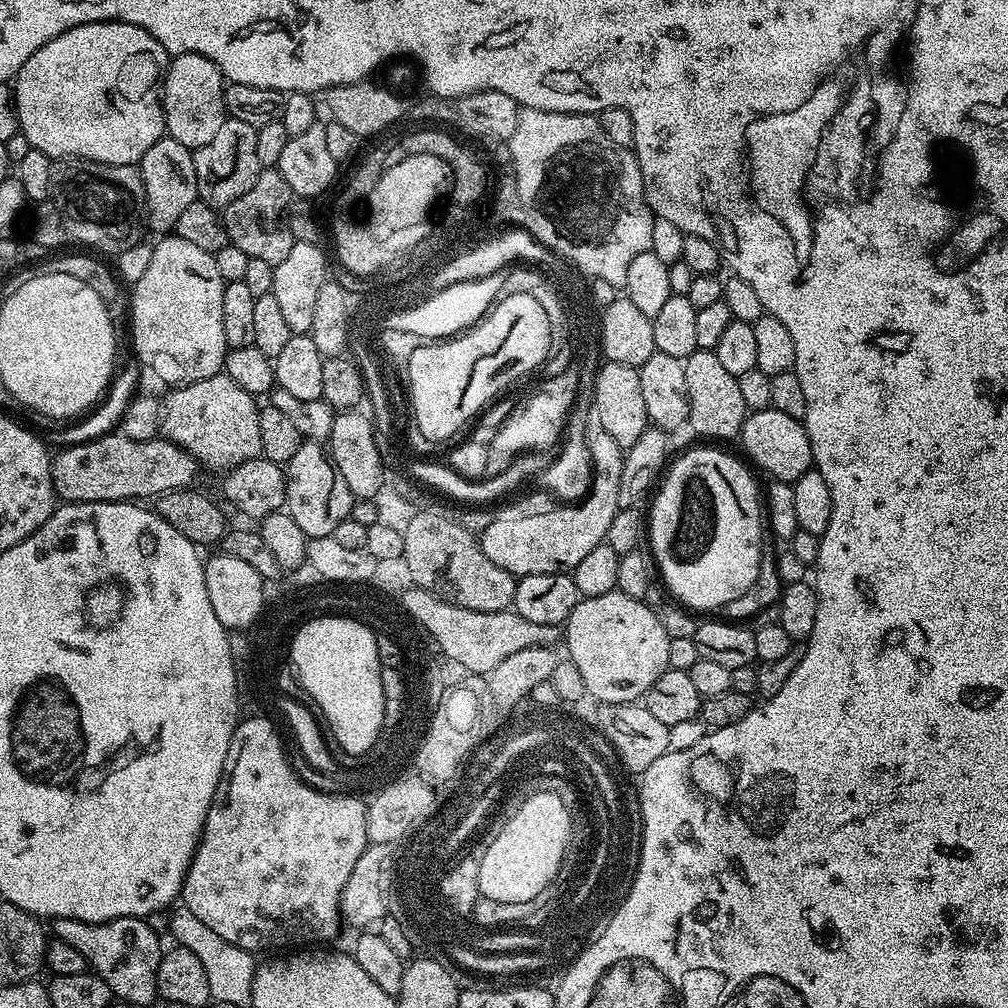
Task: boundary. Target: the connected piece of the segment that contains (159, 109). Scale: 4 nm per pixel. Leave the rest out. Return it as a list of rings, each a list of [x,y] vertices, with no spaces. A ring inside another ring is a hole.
[[[103,20],[93,24],[74,26],[62,34],[58,34],[58,38],[46,42],[46,46],[34,50],[34,54],[30,54],[30,58],[26,58],[24,65],[16,71],[14,95],[16,98],[16,113],[20,123],[19,132],[26,138],[26,142],[30,142],[32,148],[42,150],[42,154],[53,158],[93,160],[99,164],[139,165],[140,159],[146,154],[146,150],[150,150],[150,146],[154,146],[154,142],[158,142],[166,132],[164,105],[162,103],[162,77],[169,60],[170,57],[162,45],[146,30],[142,30],[138,26],[130,26],[126,22],[118,22],[117,20]]]

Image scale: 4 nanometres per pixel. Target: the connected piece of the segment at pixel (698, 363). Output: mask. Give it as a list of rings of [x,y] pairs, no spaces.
[[[697,350],[684,361],[686,390],[688,391],[688,424],[700,436],[709,436],[709,441],[728,440],[739,437],[740,428],[749,409],[742,402],[742,390],[738,390],[738,378],[728,373],[718,362],[715,351]]]

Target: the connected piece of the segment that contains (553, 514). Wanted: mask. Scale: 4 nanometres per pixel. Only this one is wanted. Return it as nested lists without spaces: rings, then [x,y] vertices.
[[[593,432],[587,437],[592,458],[592,484],[587,496],[577,503],[555,506],[546,514],[500,516],[490,521],[478,539],[481,550],[494,566],[502,566],[517,578],[530,574],[571,573],[594,546],[607,541],[610,522],[614,522],[614,514],[620,511],[618,482],[622,482],[625,449],[620,448],[610,434]]]

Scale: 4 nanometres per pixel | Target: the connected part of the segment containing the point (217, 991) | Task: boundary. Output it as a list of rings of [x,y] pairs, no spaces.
[[[176,906],[171,909],[172,917],[168,920],[168,928],[179,947],[198,954],[202,961],[202,967],[206,970],[206,979],[210,982],[210,994],[215,1003],[240,1004],[245,1003],[246,998],[251,997],[254,974],[258,967],[258,960],[253,953],[234,946],[234,942],[226,942],[219,934],[214,934],[206,922],[194,918],[190,910],[183,906]]]

